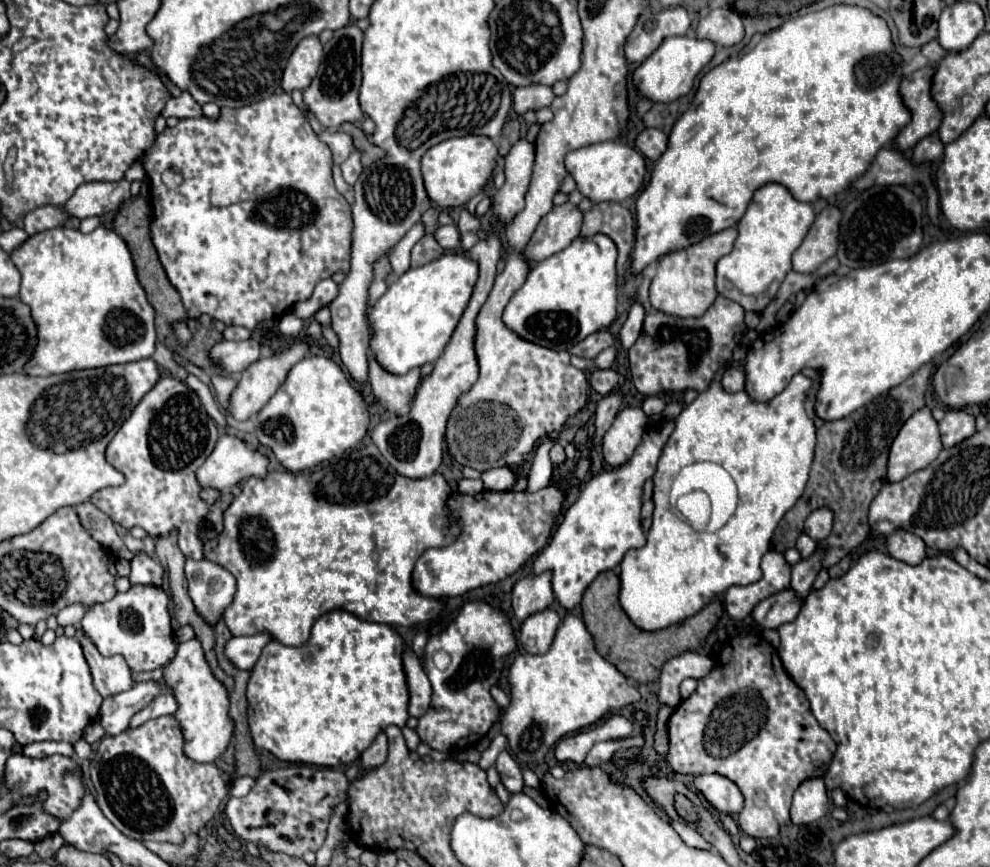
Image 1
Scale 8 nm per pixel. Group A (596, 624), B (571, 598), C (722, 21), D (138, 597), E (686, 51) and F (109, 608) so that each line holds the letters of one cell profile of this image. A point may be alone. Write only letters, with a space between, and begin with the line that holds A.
A
B
C
D F
E

